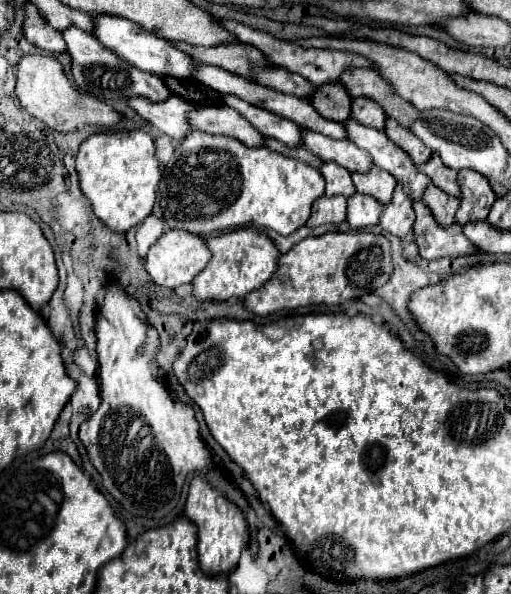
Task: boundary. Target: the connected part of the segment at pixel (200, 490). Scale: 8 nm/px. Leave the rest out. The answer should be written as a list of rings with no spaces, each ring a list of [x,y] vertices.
[[[195,476],[189,484],[189,494],[187,494],[187,502],[185,502],[185,516],[199,530],[197,552],[199,552],[201,570],[205,570],[205,574],[209,574],[209,576],[229,574],[237,566],[241,550],[249,538],[243,512],[231,500],[227,500],[227,496],[223,496],[215,486],[211,486],[205,478]]]

